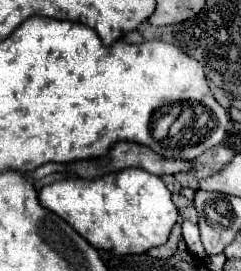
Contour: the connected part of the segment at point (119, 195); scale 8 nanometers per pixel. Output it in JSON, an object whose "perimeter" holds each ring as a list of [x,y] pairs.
{"perimeter":[[[125,169],[99,179],[69,179],[45,185],[39,193],[45,209],[65,219],[81,237],[95,249],[111,251],[115,255],[139,255],[151,247],[167,243],[179,211],[171,201],[171,191],[165,183],[141,169]]]}

